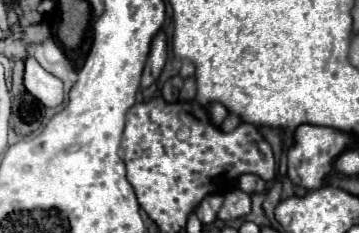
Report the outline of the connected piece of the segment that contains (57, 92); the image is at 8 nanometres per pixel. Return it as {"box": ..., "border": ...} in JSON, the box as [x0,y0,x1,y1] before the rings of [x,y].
{"box":[25,56,63,108],"border":[[[33,56],[25,60],[25,88],[47,108],[57,108],[63,102],[63,82],[41,68]]]}

